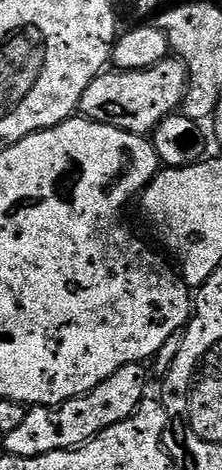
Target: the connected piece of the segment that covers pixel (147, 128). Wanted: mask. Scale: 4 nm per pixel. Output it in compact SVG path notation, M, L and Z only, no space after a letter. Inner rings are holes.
M167 59L147 69L103 71L92 83L78 104L81 116L87 121L104 123L139 135L153 134L165 117L179 112L186 97L188 70L181 59Z

